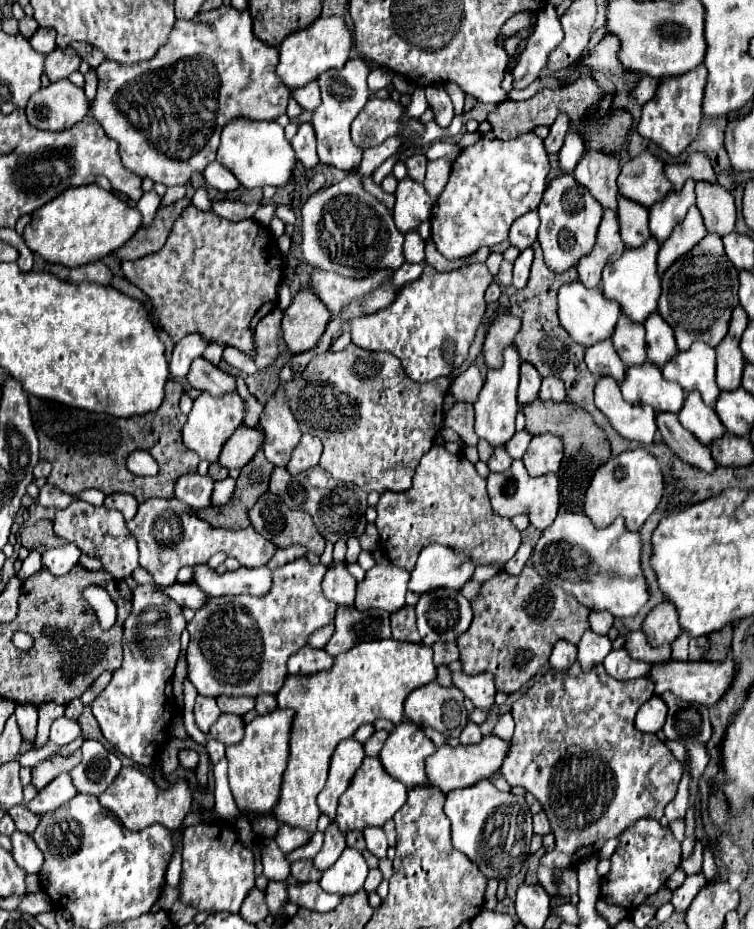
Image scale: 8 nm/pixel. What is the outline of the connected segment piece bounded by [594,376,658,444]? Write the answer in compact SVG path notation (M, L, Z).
M604 376L598 380L594 404L622 438L642 444L656 442L656 412L650 406L628 404L620 394L620 386L612 378Z

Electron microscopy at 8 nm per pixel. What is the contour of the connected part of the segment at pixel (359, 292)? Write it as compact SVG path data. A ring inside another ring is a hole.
M314 268L310 288L324 302L330 316L336 318L350 302L366 298L376 286L382 286L388 278L392 278L392 274L394 270L384 268L384 270L372 272L366 278L344 278L340 274Z

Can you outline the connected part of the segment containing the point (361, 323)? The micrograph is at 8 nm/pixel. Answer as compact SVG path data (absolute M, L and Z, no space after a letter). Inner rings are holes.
M470 264L452 272L438 272L426 266L416 282L396 292L396 300L390 306L348 320L352 344L364 350L392 352L408 378L418 384L450 376L466 362L474 332L486 310L484 290L490 282L492 276L484 264Z

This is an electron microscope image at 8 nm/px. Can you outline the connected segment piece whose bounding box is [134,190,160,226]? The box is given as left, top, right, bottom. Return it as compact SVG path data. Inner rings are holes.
M146 192L142 194L142 198L136 202L136 210L142 214L142 226L150 226L150 222L154 220L156 216L156 210L158 210L158 204L160 204L160 198L156 196L156 192Z

